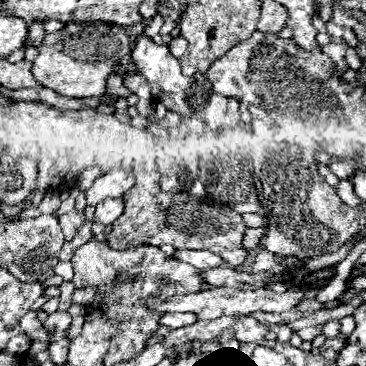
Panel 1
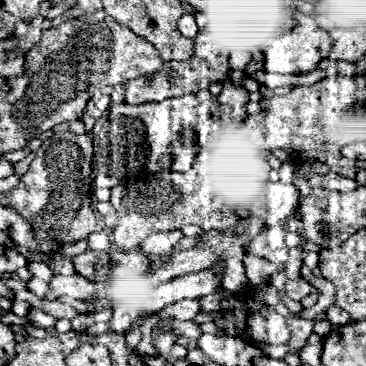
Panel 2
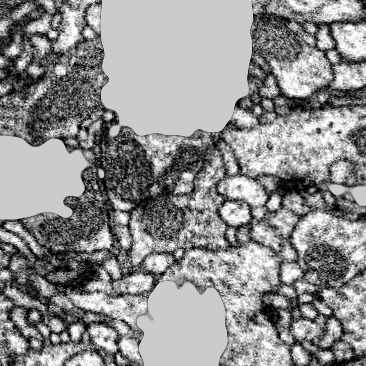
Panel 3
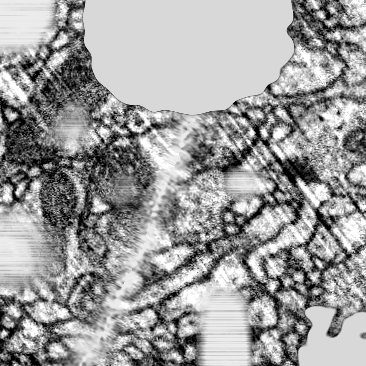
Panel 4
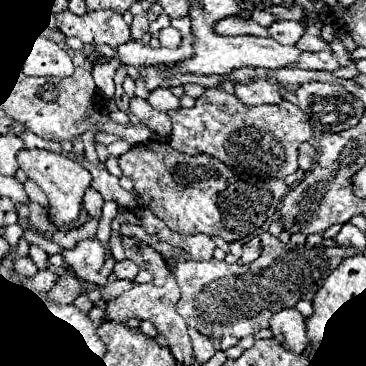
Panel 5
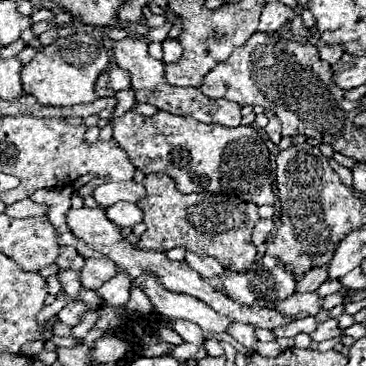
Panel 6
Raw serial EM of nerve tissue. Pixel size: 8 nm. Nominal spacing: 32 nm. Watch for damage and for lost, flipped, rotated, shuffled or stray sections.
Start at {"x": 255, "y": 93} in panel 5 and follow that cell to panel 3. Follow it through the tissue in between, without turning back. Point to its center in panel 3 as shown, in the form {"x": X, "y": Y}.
{"x": 156, "y": 264}

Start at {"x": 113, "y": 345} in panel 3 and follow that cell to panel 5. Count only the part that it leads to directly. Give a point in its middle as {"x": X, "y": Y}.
{"x": 324, "y": 60}

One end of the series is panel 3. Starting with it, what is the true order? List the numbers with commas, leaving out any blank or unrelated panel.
3, 1, 2, 6, 4, 5

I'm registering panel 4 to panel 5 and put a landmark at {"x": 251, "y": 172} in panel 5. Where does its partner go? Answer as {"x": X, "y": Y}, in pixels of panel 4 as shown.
{"x": 133, "y": 206}

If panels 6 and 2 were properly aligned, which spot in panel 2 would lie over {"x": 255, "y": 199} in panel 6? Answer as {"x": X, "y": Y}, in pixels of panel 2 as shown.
{"x": 112, "y": 181}

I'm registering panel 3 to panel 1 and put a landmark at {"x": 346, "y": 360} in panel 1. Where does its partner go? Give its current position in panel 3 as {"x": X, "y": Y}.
{"x": 16, "y": 348}

